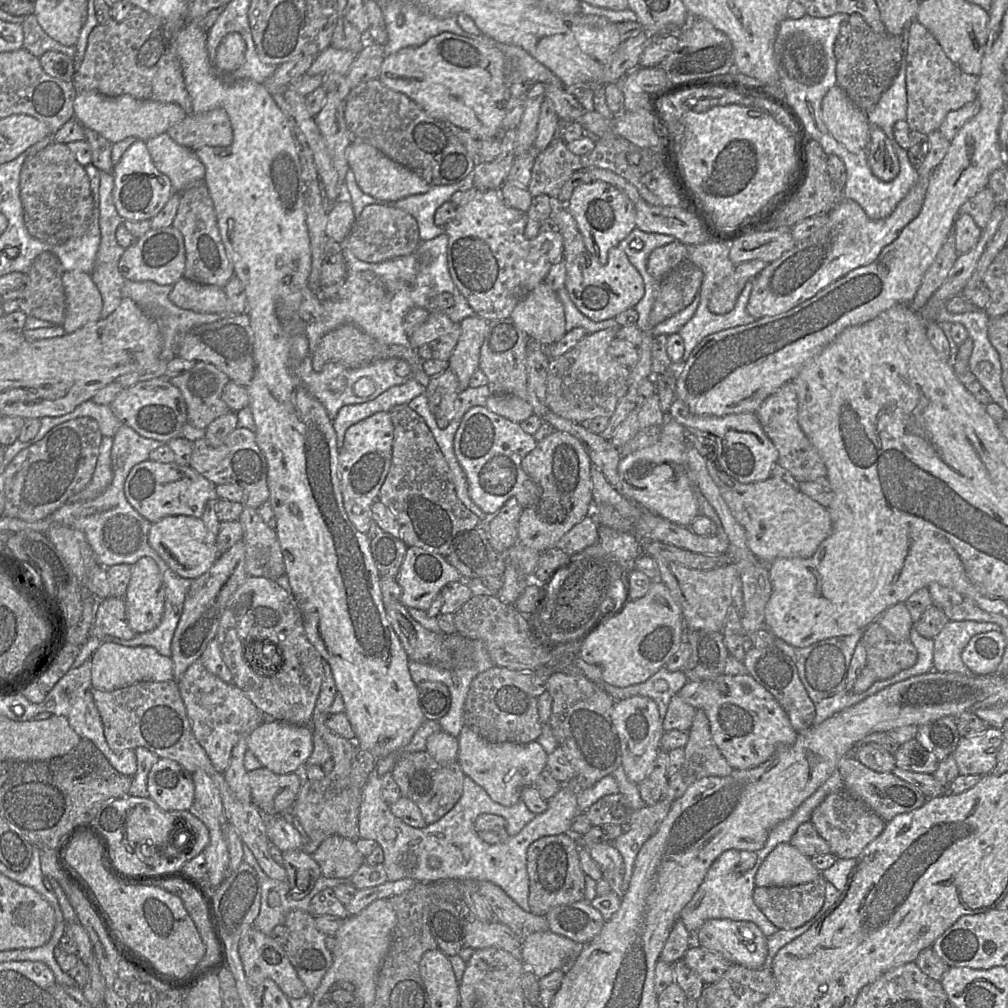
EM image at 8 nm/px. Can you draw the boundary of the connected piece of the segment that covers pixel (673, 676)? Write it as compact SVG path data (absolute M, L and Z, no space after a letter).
M666 667L661 668L646 682L627 687L617 687L602 682L602 687L616 701L633 696L644 696L653 699L659 709L661 720L664 719L671 698L688 682L683 671L670 672Z

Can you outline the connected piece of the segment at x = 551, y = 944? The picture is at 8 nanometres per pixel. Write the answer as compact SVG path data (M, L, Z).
M550 930L535 932L522 940L522 961L539 979L554 970L566 968L584 944Z

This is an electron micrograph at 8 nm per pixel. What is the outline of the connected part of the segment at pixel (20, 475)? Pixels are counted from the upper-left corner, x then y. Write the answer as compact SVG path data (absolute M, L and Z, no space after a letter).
M78 417L54 426L41 440L21 450L4 470L3 516L35 522L59 509L90 482L102 438L96 420Z

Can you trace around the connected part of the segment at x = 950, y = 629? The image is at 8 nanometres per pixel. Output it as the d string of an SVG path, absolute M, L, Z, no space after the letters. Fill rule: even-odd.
M950 621L934 640L933 670L975 675L962 662L961 654L970 639L980 633L1001 631L995 623Z

